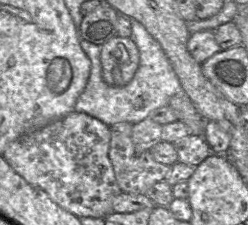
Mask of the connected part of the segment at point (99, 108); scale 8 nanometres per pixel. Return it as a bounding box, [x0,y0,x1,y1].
[74,18,183,127]

